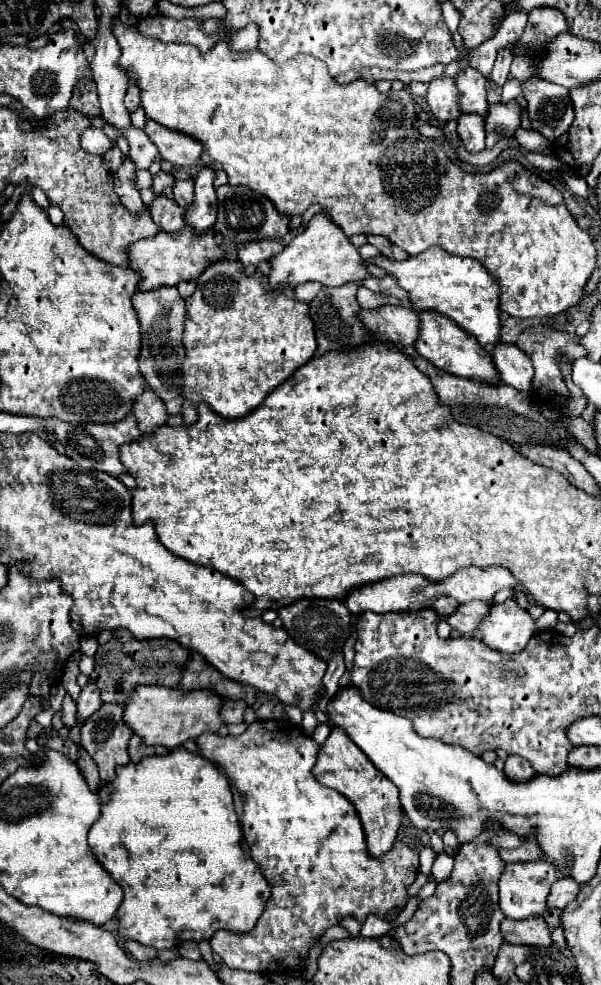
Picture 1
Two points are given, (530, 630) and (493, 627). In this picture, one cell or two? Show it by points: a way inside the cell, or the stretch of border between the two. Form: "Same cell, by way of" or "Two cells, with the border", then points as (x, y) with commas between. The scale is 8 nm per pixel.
Same cell, by way of (512, 629)

